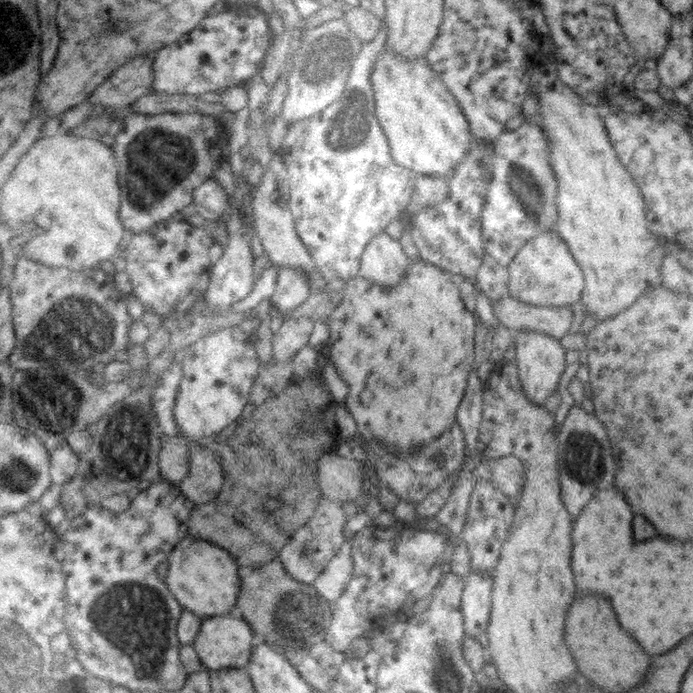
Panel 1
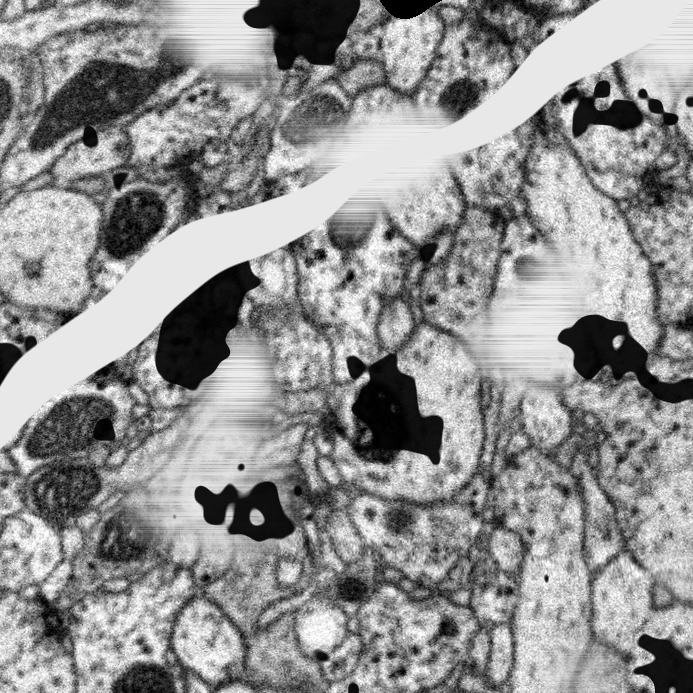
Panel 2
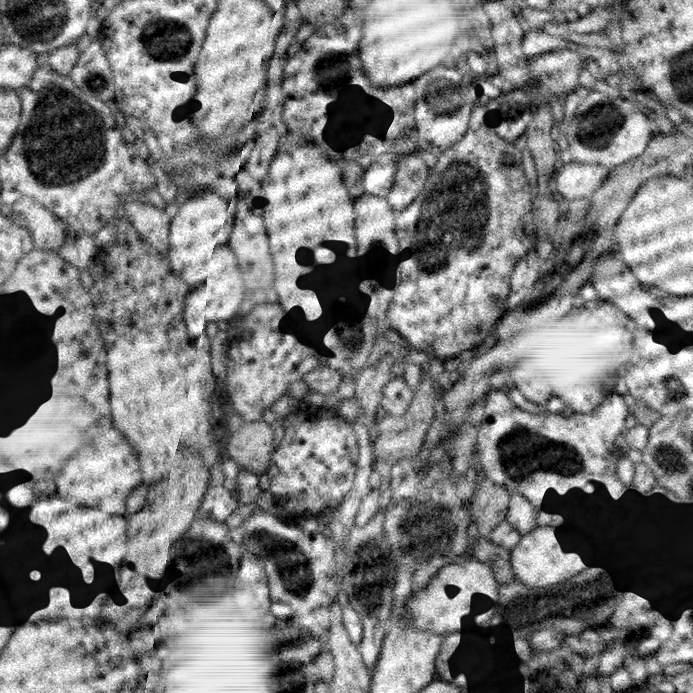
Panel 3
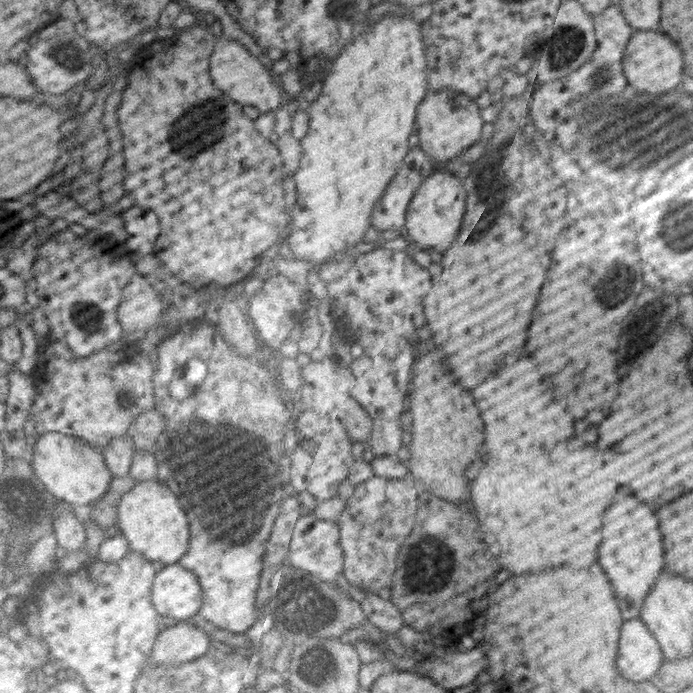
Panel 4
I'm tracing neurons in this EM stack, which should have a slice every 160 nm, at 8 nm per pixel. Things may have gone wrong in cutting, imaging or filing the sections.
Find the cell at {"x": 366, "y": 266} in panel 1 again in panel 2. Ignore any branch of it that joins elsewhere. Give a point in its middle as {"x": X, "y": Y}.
{"x": 395, "y": 325}

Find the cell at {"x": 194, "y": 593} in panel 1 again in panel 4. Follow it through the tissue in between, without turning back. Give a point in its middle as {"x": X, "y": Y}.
{"x": 73, "y": 472}

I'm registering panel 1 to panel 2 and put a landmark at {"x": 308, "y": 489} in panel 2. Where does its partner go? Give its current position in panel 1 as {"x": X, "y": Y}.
{"x": 295, "y": 411}

